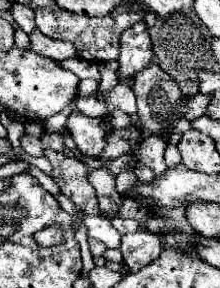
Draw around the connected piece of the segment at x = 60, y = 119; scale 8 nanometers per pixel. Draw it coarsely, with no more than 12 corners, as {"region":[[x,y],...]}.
{"region":[[78,96],[61,112],[44,121],[48,133],[58,133],[66,126],[76,108]]}

